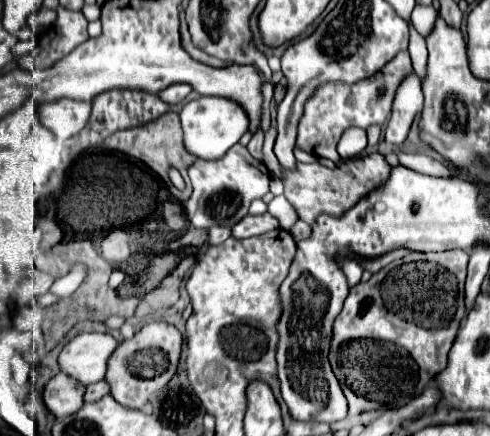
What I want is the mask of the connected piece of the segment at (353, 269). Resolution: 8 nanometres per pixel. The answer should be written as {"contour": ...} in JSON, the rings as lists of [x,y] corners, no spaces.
{"contour":[[[343,260],[343,262],[341,262],[341,268],[343,268],[345,276],[347,276],[349,286],[359,284],[361,274],[363,274],[363,266],[361,266],[361,264],[357,264],[357,262],[353,262],[353,260]]]}

